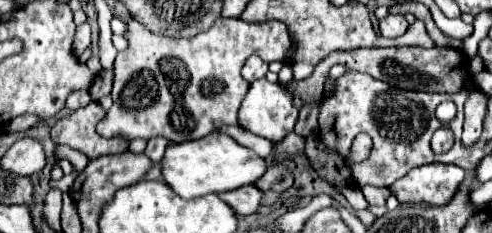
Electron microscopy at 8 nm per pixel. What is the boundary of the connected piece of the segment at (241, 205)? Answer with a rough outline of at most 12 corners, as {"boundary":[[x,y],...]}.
{"boundary":[[255,185],[219,195],[237,215],[253,213],[263,199]]}

